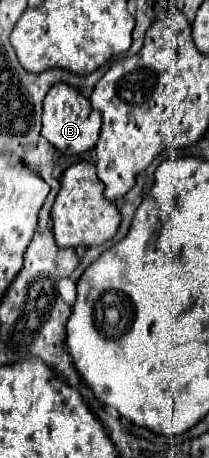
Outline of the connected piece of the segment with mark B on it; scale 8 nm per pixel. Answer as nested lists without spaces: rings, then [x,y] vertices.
[[[57,84],[49,90],[43,102],[43,130],[41,136],[47,138],[57,152],[63,156],[73,156],[95,148],[101,130],[101,116],[93,112],[89,100],[81,96],[69,84]]]

